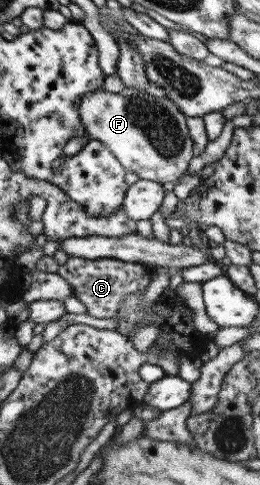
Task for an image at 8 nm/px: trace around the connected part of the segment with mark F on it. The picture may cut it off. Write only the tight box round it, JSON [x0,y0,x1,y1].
[79,87,195,183]

